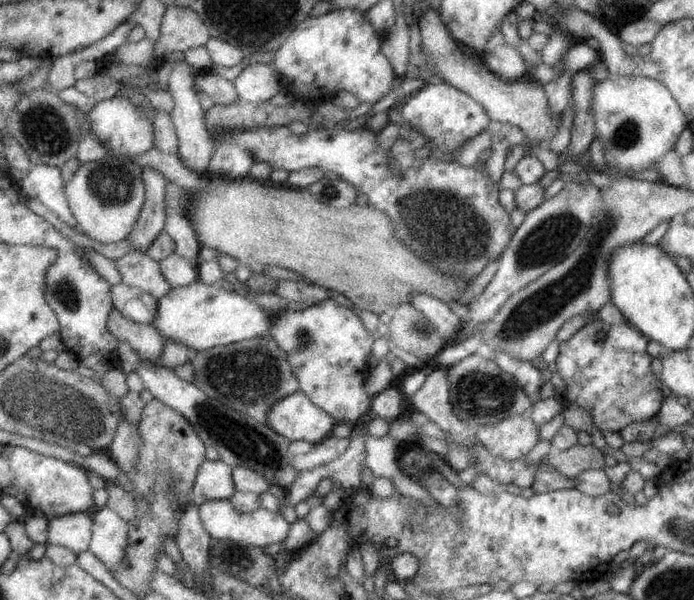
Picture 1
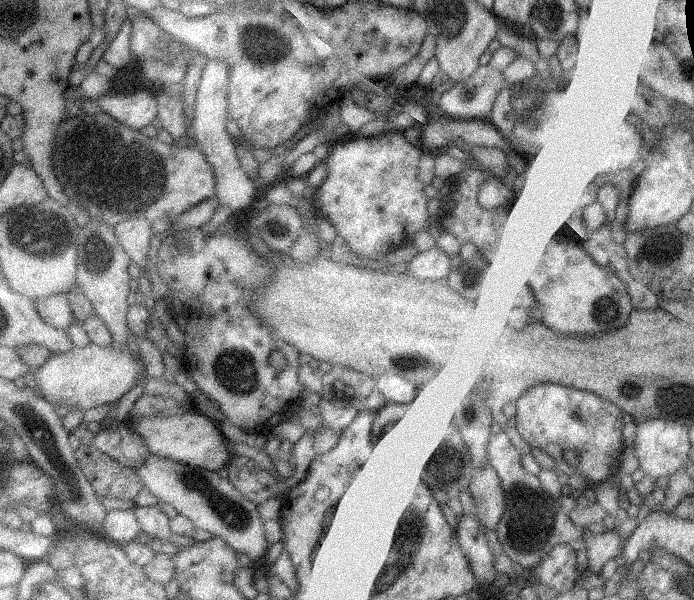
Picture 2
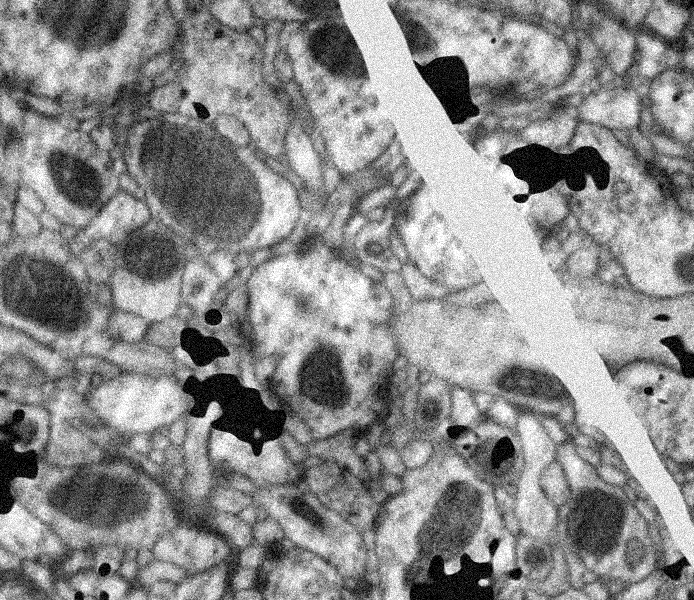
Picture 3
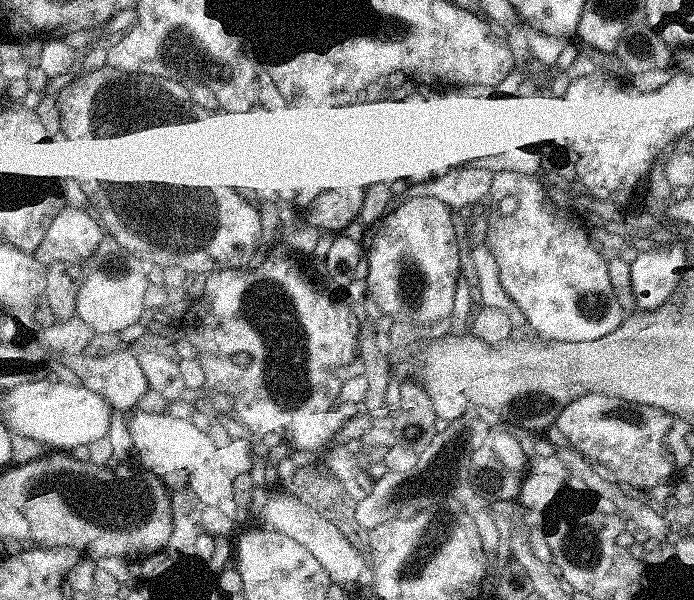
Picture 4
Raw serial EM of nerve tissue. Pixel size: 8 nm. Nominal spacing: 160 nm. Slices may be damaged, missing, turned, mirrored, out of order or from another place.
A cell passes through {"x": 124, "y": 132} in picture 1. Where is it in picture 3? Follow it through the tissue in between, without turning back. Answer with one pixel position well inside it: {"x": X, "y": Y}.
{"x": 126, "y": 214}

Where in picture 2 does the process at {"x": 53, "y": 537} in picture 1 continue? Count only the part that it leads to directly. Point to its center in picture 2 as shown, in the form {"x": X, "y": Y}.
{"x": 2, "y": 568}

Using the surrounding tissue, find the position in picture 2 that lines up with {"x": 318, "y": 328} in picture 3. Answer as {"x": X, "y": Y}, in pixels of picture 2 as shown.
{"x": 232, "y": 310}

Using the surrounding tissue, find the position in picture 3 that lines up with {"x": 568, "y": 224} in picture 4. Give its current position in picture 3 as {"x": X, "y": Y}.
{"x": 658, "y": 182}

